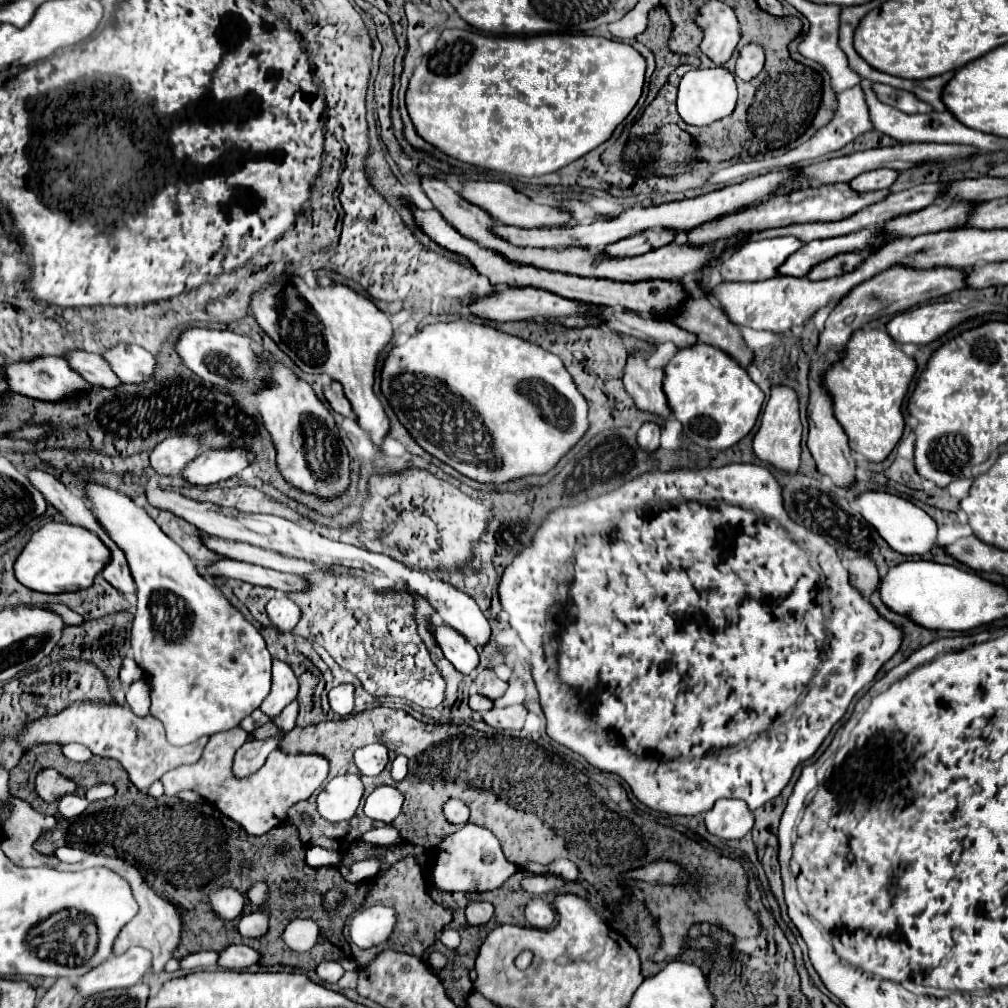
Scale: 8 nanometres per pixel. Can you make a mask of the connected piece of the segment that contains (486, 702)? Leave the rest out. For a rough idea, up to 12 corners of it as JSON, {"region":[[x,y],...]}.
{"region":[[474,694],[469,706],[475,711],[488,711],[493,702],[484,696]]}

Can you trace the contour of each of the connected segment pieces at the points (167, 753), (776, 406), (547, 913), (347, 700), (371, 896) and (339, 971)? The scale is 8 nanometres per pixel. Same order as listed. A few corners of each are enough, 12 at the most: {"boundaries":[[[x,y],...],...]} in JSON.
{"boundaries":[[[73,702],[13,736],[117,758],[141,792],[201,758],[207,738],[173,746],[127,704]],[[771,386],[757,458],[797,472],[801,456],[799,398]],[[541,898],[527,904],[525,916],[533,928],[553,924],[553,908]],[[339,684],[329,692],[331,710],[349,716],[353,684]],[[415,856],[365,880],[365,906],[397,914],[393,946],[425,956],[451,912]],[[323,960],[317,976],[335,984],[343,976],[339,962]]]}

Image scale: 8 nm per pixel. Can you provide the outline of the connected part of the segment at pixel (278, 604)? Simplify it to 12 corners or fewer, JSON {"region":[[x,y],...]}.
{"region":[[277,594],[267,604],[271,624],[291,632],[299,622],[299,608]]}

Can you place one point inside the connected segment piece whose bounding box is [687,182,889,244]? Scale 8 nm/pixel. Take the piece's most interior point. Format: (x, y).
(827, 202)

